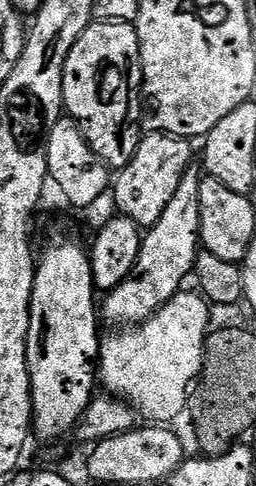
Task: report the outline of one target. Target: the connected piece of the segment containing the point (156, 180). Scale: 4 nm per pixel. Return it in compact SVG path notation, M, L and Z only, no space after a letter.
M161 132L144 135L131 161L118 169L113 180L113 196L115 192L115 204L120 214L140 224L143 230L155 225L161 214L165 214L165 206L169 206L173 194L177 194L177 186L181 186L181 178L193 162L191 144L190 139L164 136Z

